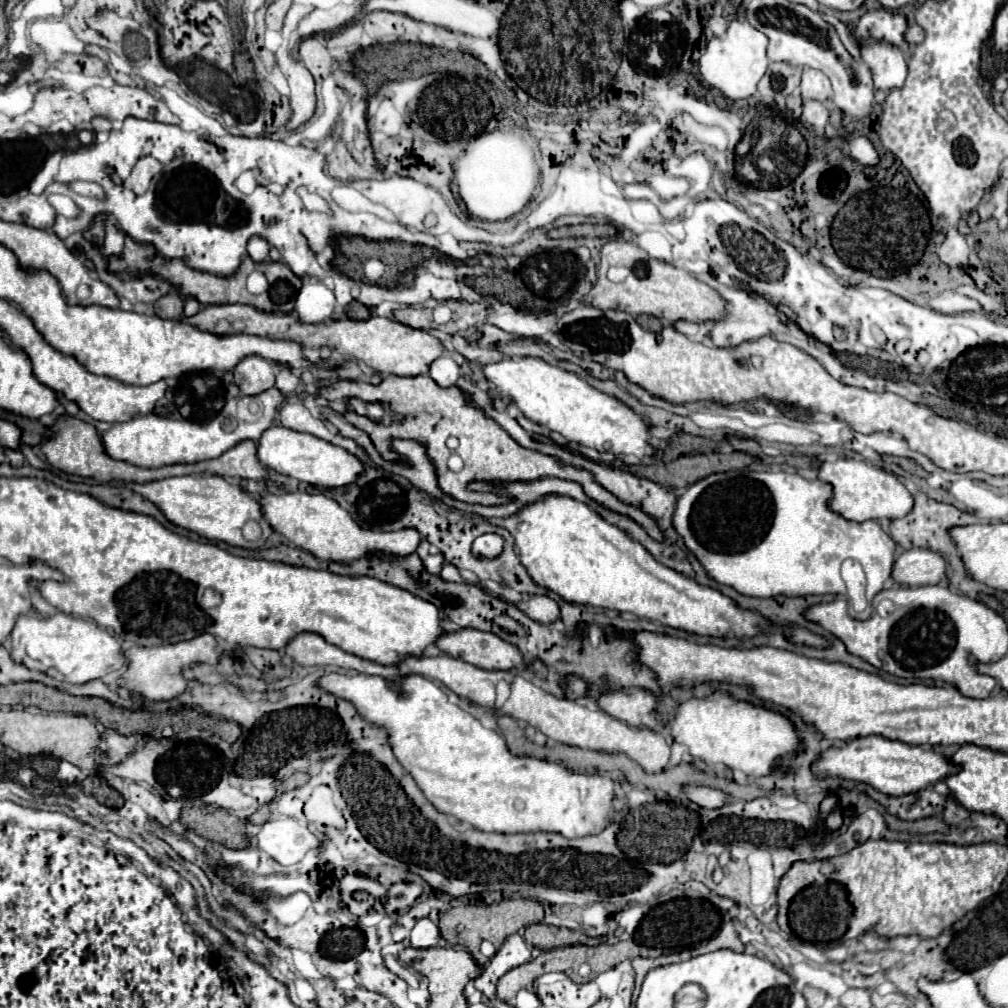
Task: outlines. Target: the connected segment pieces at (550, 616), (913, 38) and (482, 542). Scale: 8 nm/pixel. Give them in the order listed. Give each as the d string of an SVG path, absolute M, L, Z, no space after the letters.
M527 596L519 602L519 608L531 618L541 624L551 624L559 616L559 606L549 596Z
M911 20L911 22L909 22L909 28L907 28L907 32L905 32L905 38L907 38L907 42L909 42L911 46L915 46L915 44L921 44L921 40L925 38L925 32L923 32L923 28L921 28L915 20Z
M481 534L475 538L471 552L479 558L497 558L503 552L503 538L499 534Z

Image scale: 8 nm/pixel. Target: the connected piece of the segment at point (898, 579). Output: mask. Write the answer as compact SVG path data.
M911 548L893 562L893 582L899 586L929 586L945 578L945 560L931 550Z

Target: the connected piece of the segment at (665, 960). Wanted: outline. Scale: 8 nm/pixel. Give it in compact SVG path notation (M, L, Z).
M671 954L671 956L659 956L659 958L635 958L631 964L633 964L633 970L635 970L635 994L637 990L641 988L641 982L645 978L645 974L657 966L665 966L665 964L673 964L677 962L677 956Z

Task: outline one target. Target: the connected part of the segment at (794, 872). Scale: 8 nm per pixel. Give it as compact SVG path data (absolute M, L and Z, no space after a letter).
M797 862L781 880L777 902L783 912L783 900L793 900L803 888L813 884L823 884L825 876L821 872L823 862Z

